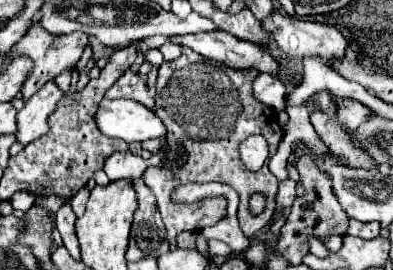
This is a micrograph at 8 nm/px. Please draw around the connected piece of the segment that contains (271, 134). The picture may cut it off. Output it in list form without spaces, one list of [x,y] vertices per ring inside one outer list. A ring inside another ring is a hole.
[[[184,48],[182,56],[172,62],[164,62],[158,68],[158,84],[156,84],[156,114],[160,120],[164,120],[164,126],[168,128],[168,140],[166,144],[170,150],[176,150],[176,144],[182,142],[188,150],[188,162],[182,168],[156,168],[148,166],[144,172],[146,186],[156,194],[158,208],[162,212],[162,220],[168,232],[170,248],[176,248],[174,238],[184,230],[194,228],[206,228],[220,220],[220,202],[216,198],[200,200],[194,204],[174,204],[170,200],[170,194],[176,186],[184,182],[224,182],[231,184],[240,194],[240,208],[238,208],[238,220],[244,236],[252,238],[258,230],[262,230],[276,208],[276,192],[278,192],[278,180],[270,174],[268,164],[264,164],[258,172],[248,170],[242,160],[238,146],[242,140],[246,140],[252,134],[260,134],[266,138],[270,146],[270,154],[276,152],[280,140],[282,140],[282,126],[276,120],[276,112],[252,96],[252,82],[258,76],[258,70],[234,70],[226,64],[204,60],[204,56]],[[254,192],[266,194],[266,210],[260,216],[250,214],[248,210],[248,198]]]

